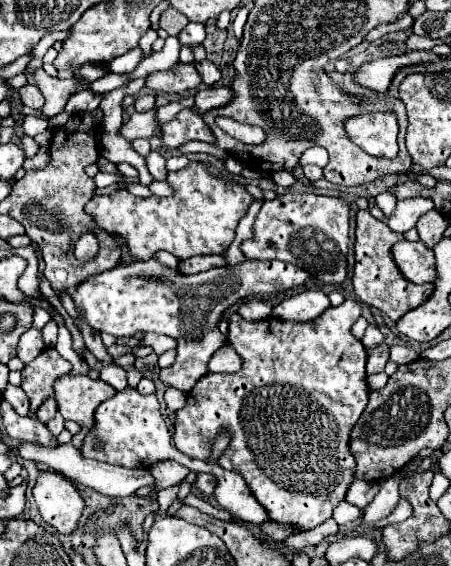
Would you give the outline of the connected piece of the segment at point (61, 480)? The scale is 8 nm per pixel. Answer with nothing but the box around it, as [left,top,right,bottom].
[32,470,84,534]

